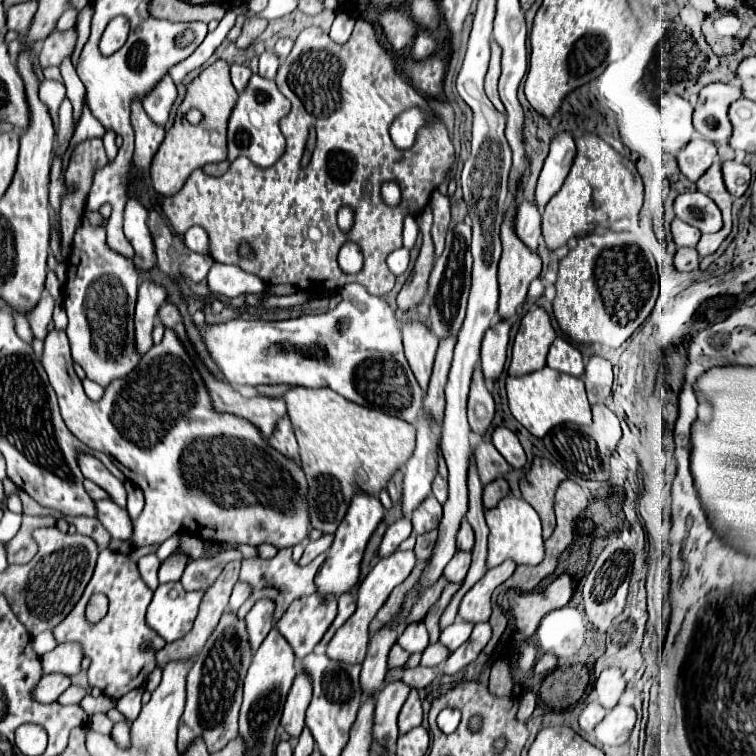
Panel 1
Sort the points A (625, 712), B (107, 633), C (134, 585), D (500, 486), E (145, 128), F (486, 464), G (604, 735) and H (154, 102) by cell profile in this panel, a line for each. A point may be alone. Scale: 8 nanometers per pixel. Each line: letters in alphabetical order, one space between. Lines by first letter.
A G
B C
D
E
F
H

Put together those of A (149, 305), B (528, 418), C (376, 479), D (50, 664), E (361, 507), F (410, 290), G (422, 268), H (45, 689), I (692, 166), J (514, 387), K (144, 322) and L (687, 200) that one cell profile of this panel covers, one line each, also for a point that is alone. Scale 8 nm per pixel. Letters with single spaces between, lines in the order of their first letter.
A K
B J
C
D
E
F G
H
I
L

